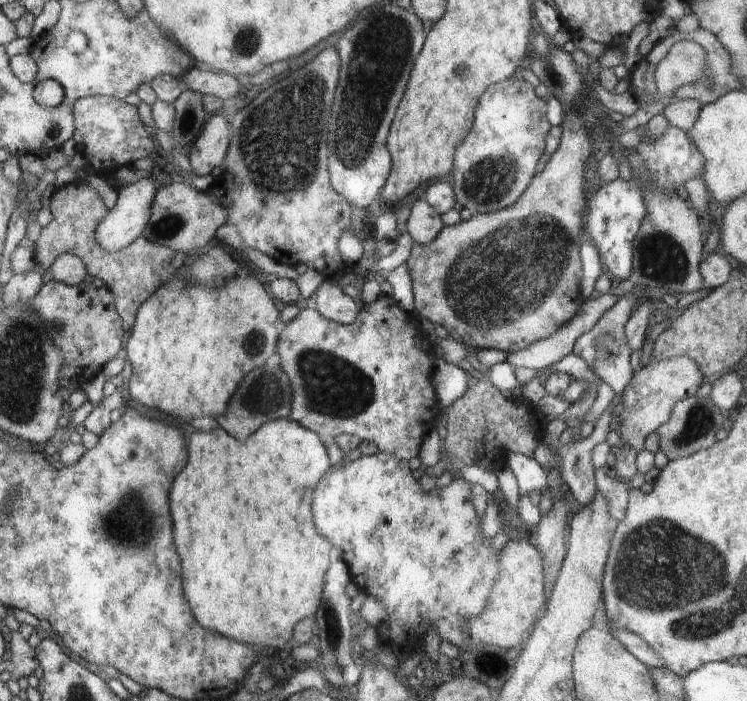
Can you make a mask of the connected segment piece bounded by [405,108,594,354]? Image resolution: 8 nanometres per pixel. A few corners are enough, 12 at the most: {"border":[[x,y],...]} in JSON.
{"border":[[586,114],[512,206],[413,243],[415,310],[474,350],[583,301]]}

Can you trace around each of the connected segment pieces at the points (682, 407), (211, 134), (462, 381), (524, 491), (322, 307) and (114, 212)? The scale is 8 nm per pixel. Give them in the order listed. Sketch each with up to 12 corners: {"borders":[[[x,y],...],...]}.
{"borders":[[[692,395],[655,430],[669,461],[706,450],[728,411]],[[209,116],[188,153],[194,174],[223,165],[231,126]],[[436,360],[432,386],[448,408],[466,394],[470,372]],[[514,452],[508,466],[520,497],[542,495],[547,471],[536,459]],[[325,280],[313,295],[328,320],[350,324],[360,308],[340,284]],[[154,180],[121,186],[96,230],[104,252],[118,252],[150,220]]]}

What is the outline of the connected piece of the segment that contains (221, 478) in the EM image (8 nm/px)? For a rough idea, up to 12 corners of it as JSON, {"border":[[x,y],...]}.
{"border":[[294,420],[196,430],[170,488],[184,596],[286,650],[320,606],[330,468]]}

